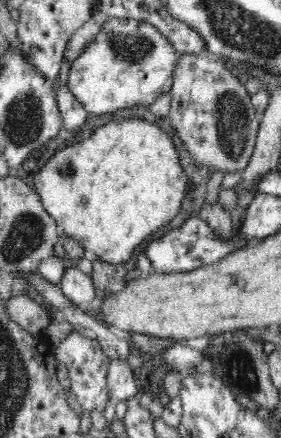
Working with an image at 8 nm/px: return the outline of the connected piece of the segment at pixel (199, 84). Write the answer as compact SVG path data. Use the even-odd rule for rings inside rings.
M208 51L201 53L181 53L173 72L170 88L171 109L169 118L176 134L188 150L192 163L198 167L208 168L214 172L216 166L224 173L244 170L255 148L257 132L259 129L260 115L255 112L252 97L248 95L244 84L224 67L220 60L208 56Z

